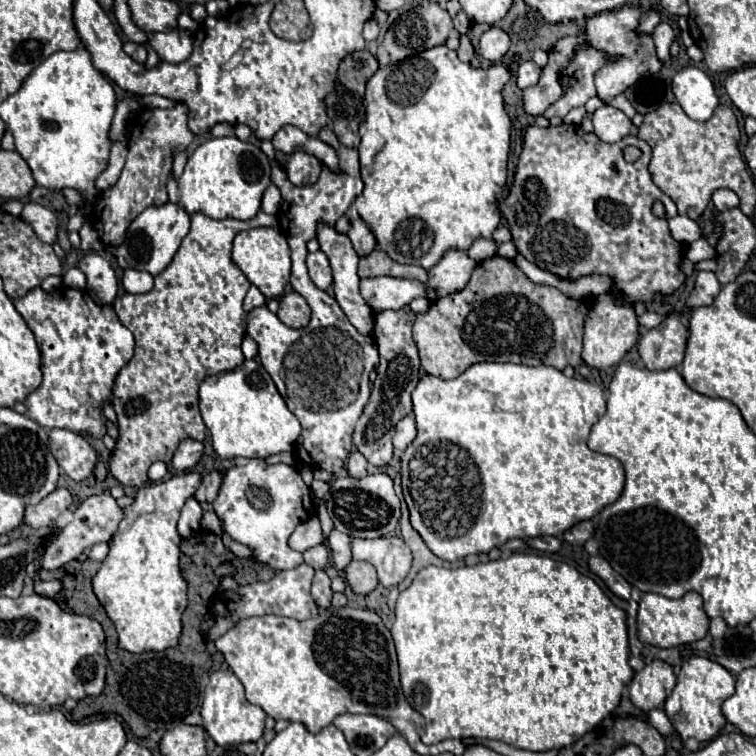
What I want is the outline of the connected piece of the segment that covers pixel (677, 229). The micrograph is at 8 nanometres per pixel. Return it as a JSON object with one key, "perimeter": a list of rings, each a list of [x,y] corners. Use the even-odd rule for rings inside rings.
{"perimeter":[[[675,216],[668,220],[668,226],[671,228],[671,234],[675,240],[679,242],[695,242],[701,238],[701,228],[695,220],[687,218],[687,216]]]}

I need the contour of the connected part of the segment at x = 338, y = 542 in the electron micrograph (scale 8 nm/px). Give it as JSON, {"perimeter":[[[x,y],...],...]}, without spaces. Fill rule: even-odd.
{"perimeter":[[[331,530],[329,534],[329,548],[331,548],[331,558],[333,558],[333,564],[339,572],[343,572],[349,562],[353,560],[353,554],[351,554],[351,538],[339,530]]]}

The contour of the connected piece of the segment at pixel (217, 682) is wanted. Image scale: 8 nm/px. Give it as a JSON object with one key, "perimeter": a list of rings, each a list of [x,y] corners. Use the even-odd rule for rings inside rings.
{"perimeter":[[[217,670],[210,674],[209,684],[204,691],[204,698],[200,708],[203,716],[203,728],[205,732],[219,744],[219,746],[229,746],[229,744],[241,744],[241,742],[257,742],[263,736],[263,722],[267,714],[263,708],[253,706],[245,698],[245,690],[237,676],[227,670]]]}

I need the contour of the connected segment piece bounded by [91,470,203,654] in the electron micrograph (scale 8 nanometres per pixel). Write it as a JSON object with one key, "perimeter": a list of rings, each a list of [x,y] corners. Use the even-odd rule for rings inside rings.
{"perimeter":[[[187,470],[175,474],[165,482],[151,482],[135,494],[135,502],[125,508],[125,518],[119,524],[119,530],[109,540],[109,554],[101,562],[101,568],[93,576],[93,592],[103,604],[107,616],[115,624],[119,648],[127,652],[147,652],[147,650],[165,650],[177,646],[181,634],[181,616],[187,606],[187,584],[179,572],[179,544],[181,536],[177,534],[179,512],[189,496],[193,496],[201,484],[201,472]]]}

